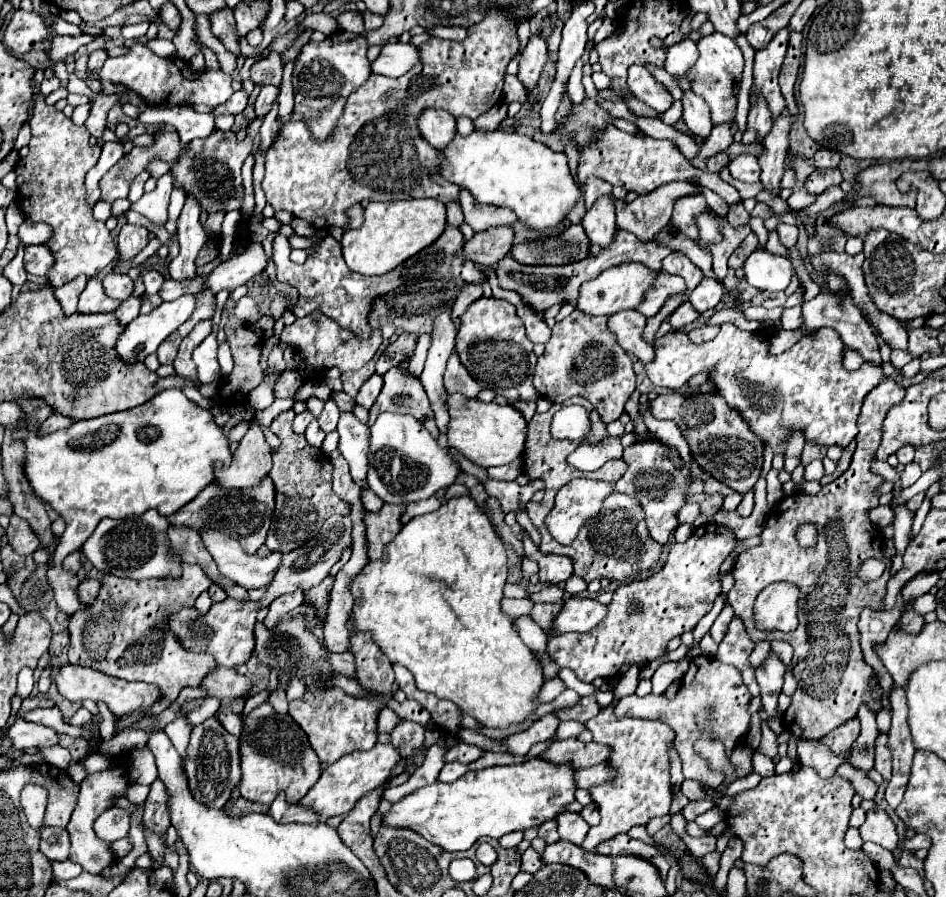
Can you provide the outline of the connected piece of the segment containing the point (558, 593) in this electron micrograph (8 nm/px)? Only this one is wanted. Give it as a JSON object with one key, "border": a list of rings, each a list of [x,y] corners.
{"border":[[[551,585],[551,587],[541,589],[539,593],[529,593],[529,599],[535,601],[535,603],[541,603],[541,601],[563,601],[563,589],[559,589],[557,585]]]}

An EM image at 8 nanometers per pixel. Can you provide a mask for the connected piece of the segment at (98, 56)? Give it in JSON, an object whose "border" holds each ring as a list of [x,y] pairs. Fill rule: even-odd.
{"border":[[[95,49],[95,51],[89,55],[89,71],[101,69],[101,65],[105,63],[105,59],[107,59],[107,51],[105,51],[105,49]]]}

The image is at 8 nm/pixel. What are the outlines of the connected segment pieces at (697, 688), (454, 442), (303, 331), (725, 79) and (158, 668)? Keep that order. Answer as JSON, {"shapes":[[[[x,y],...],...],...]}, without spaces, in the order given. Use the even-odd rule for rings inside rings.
{"shapes":[[[[695,657],[695,659],[691,659],[689,671],[685,673],[685,677],[681,681],[681,689],[677,691],[677,695],[673,699],[667,699],[665,695],[656,696],[652,693],[644,697],[629,695],[623,697],[615,705],[615,709],[617,709],[619,717],[625,715],[625,717],[641,717],[641,719],[669,723],[677,733],[675,747],[677,747],[677,753],[683,763],[685,779],[695,779],[709,787],[719,787],[723,783],[723,773],[713,771],[707,765],[707,761],[693,749],[693,745],[701,735],[707,735],[707,737],[721,741],[725,745],[727,757],[731,757],[733,749],[739,745],[739,737],[747,735],[747,727],[749,727],[749,719],[751,719],[749,701],[751,701],[751,693],[749,693],[747,685],[743,683],[737,667],[723,665],[711,657]],[[743,717],[747,717],[747,723],[743,721]]],[[[447,393],[445,403],[451,417],[447,425],[447,441],[475,465],[483,469],[493,465],[505,465],[523,453],[527,423],[513,405],[481,403],[461,393]]],[[[313,311],[303,319],[297,319],[293,325],[289,325],[289,345],[295,349],[295,361],[291,369],[285,369],[281,379],[275,383],[275,397],[293,397],[295,391],[301,387],[303,381],[309,379],[309,375],[313,375],[315,371],[325,371],[329,367],[337,367],[341,373],[347,371],[355,371],[361,369],[363,365],[367,365],[375,351],[379,349],[383,337],[379,329],[373,329],[373,333],[367,339],[361,337],[353,337],[353,331],[349,329],[341,329],[337,325],[337,321],[333,321],[331,317]]],[[[713,33],[703,37],[699,43],[699,59],[695,67],[689,71],[687,79],[691,81],[691,89],[695,95],[703,97],[705,103],[711,107],[711,117],[713,123],[733,123],[735,121],[735,111],[737,111],[737,95],[735,95],[735,85],[741,81],[743,73],[743,53],[737,47],[737,43],[723,33]]],[[[183,565],[181,581],[135,581],[125,577],[103,575],[101,589],[91,605],[77,611],[69,619],[69,663],[97,669],[105,675],[125,681],[153,683],[161,691],[161,699],[151,708],[135,711],[118,719],[115,731],[123,731],[145,716],[158,715],[171,705],[183,687],[199,687],[201,681],[217,667],[209,653],[191,653],[183,649],[179,637],[169,629],[169,615],[183,607],[193,607],[195,599],[211,585],[199,565]]]]}

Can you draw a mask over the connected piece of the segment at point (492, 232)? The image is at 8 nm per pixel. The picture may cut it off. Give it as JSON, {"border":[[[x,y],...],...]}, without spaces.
{"border":[[[509,225],[491,227],[477,233],[471,241],[465,241],[465,257],[473,259],[479,265],[495,267],[513,247],[515,231]]]}

